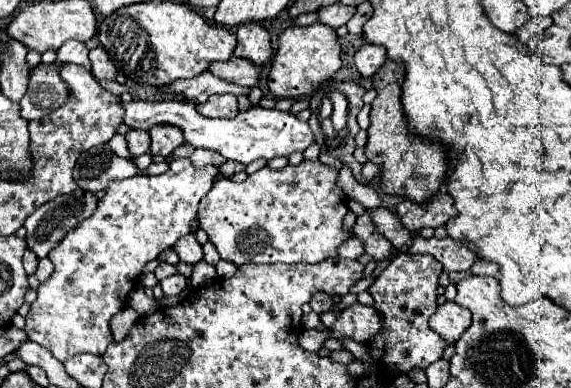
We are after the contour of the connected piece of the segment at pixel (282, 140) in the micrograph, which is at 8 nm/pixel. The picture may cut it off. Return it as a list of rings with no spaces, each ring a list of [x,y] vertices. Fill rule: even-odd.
[[[132,100],[122,104],[126,114],[124,122],[130,128],[148,130],[154,124],[172,124],[178,126],[184,132],[184,140],[196,148],[208,148],[220,152],[226,160],[236,160],[242,164],[250,164],[258,158],[272,160],[276,156],[290,156],[294,152],[304,152],[308,146],[312,146],[314,134],[308,126],[308,122],[298,120],[292,112],[280,112],[276,108],[248,108],[244,112],[238,112],[234,120],[210,120],[196,112],[192,102],[184,100],[164,100],[164,102],[148,102],[148,100]]]

